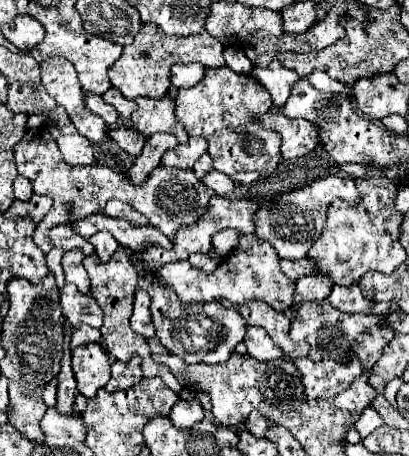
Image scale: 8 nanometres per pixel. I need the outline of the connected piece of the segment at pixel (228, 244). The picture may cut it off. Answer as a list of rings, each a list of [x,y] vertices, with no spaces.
[[[232,228],[222,229],[212,238],[212,246],[214,246],[214,250],[218,252],[218,254],[222,254],[222,256],[226,256],[226,254],[230,254],[234,248],[236,248],[238,244],[238,231]]]

